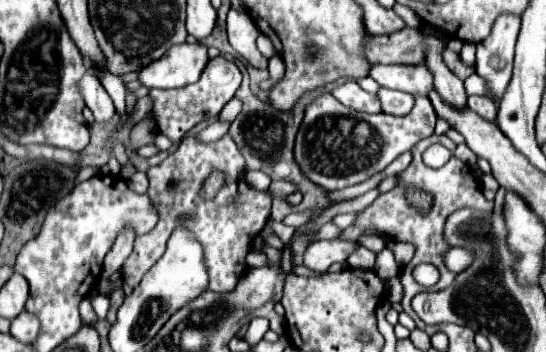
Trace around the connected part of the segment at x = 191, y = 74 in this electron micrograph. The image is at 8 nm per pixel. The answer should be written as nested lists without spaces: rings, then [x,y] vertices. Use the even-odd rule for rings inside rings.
[[[177,44],[161,56],[161,60],[145,66],[139,70],[139,82],[145,88],[159,88],[159,90],[171,90],[171,88],[183,88],[187,84],[193,84],[205,64],[207,64],[207,48],[197,44]]]

